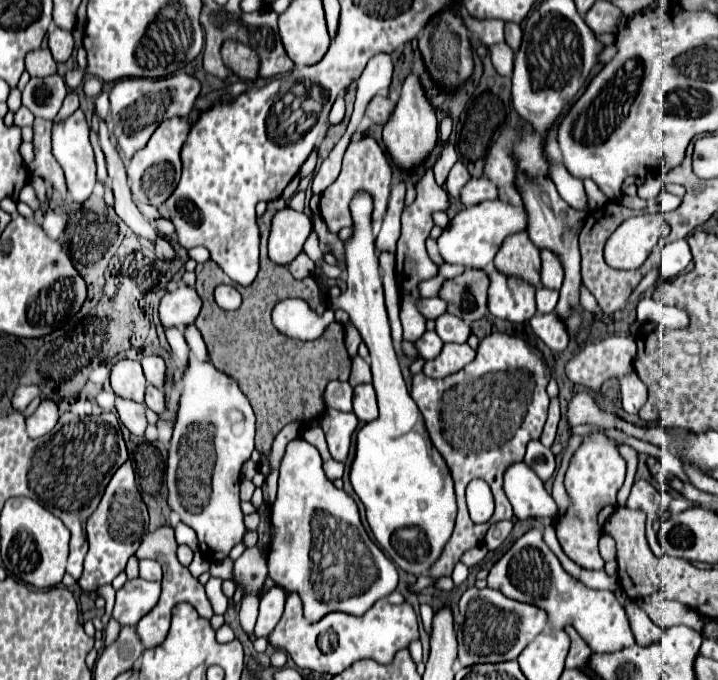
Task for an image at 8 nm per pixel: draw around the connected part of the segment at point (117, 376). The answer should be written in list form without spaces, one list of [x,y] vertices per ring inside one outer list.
[[[119,360],[111,370],[111,386],[117,396],[143,402],[147,380],[143,378],[143,368],[135,360]]]

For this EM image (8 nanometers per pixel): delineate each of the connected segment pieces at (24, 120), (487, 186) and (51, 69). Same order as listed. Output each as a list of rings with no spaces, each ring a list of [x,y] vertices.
[[[21,106],[17,112],[15,112],[15,126],[33,126],[33,120],[35,120],[35,116],[25,108],[25,106]]]
[[[477,178],[465,184],[463,192],[461,192],[461,202],[465,206],[475,206],[479,202],[485,200],[495,200],[499,198],[499,190],[495,188],[495,184],[489,178]]]
[[[47,48],[31,50],[31,54],[27,54],[25,58],[25,68],[31,76],[49,76],[57,72],[57,64]]]

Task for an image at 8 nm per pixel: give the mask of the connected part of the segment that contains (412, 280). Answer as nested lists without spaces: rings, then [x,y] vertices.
[[[427,166],[425,172],[421,174],[419,182],[417,182],[417,200],[403,210],[403,216],[401,216],[403,228],[401,228],[401,238],[397,242],[397,254],[395,254],[395,258],[397,258],[395,274],[397,274],[399,298],[401,298],[401,324],[403,324],[403,330],[405,330],[403,336],[405,336],[405,340],[411,340],[411,342],[417,342],[427,330],[425,328],[427,320],[417,310],[417,302],[421,298],[419,282],[439,274],[437,264],[431,262],[431,258],[429,258],[429,254],[425,250],[425,240],[429,238],[429,232],[435,226],[433,214],[435,212],[445,212],[447,208],[449,208],[449,194],[441,186],[437,186],[437,182],[433,178],[433,170]]]

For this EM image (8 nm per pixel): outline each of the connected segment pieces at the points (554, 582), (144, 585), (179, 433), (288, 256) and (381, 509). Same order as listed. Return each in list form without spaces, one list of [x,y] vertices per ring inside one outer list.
[[[531,528],[527,534],[523,534],[503,554],[503,558],[491,568],[487,586],[501,590],[507,598],[531,602],[543,608],[549,614],[549,626],[553,628],[565,628],[567,624],[573,624],[593,652],[615,652],[635,642],[625,608],[617,602],[615,594],[607,590],[591,590],[569,576],[557,556],[545,544],[543,532],[537,528]]]
[[[143,578],[127,580],[117,592],[113,618],[119,626],[135,626],[139,618],[143,618],[149,610],[153,610],[155,602],[159,602],[159,590],[161,582],[147,582]]]
[[[195,358],[189,360],[189,368],[183,376],[183,390],[179,400],[179,412],[177,422],[171,438],[171,450],[167,460],[167,476],[177,476],[177,464],[179,464],[179,442],[181,438],[193,428],[193,426],[209,424],[215,428],[213,432],[213,446],[215,446],[215,464],[211,472],[211,496],[205,508],[193,510],[187,508],[187,494],[181,496],[177,488],[177,502],[179,508],[177,514],[181,522],[191,526],[199,536],[199,550],[201,554],[211,562],[221,562],[225,556],[229,556],[231,548],[243,538],[245,524],[243,524],[243,512],[241,512],[241,500],[239,500],[239,476],[241,476],[241,464],[249,460],[253,452],[253,436],[255,436],[255,414],[251,410],[251,404],[239,390],[239,386],[223,372],[219,372],[211,362],[199,362]]]
[[[285,208],[275,214],[271,236],[269,236],[269,258],[275,264],[289,266],[297,254],[303,252],[303,246],[311,234],[311,220],[307,214]]]
[[[361,192],[353,198],[351,216],[355,222],[355,232],[345,246],[347,290],[339,298],[329,300],[331,310],[341,308],[349,314],[369,348],[373,386],[379,402],[379,418],[367,422],[357,432],[357,448],[349,470],[349,480],[365,506],[367,522],[381,550],[407,574],[423,576],[429,574],[431,566],[439,560],[453,534],[457,500],[449,468],[443,462],[443,456],[431,444],[423,416],[409,396],[399,368],[399,358],[393,348],[389,318],[383,302],[379,262],[375,254],[371,210],[373,206],[367,194]]]

